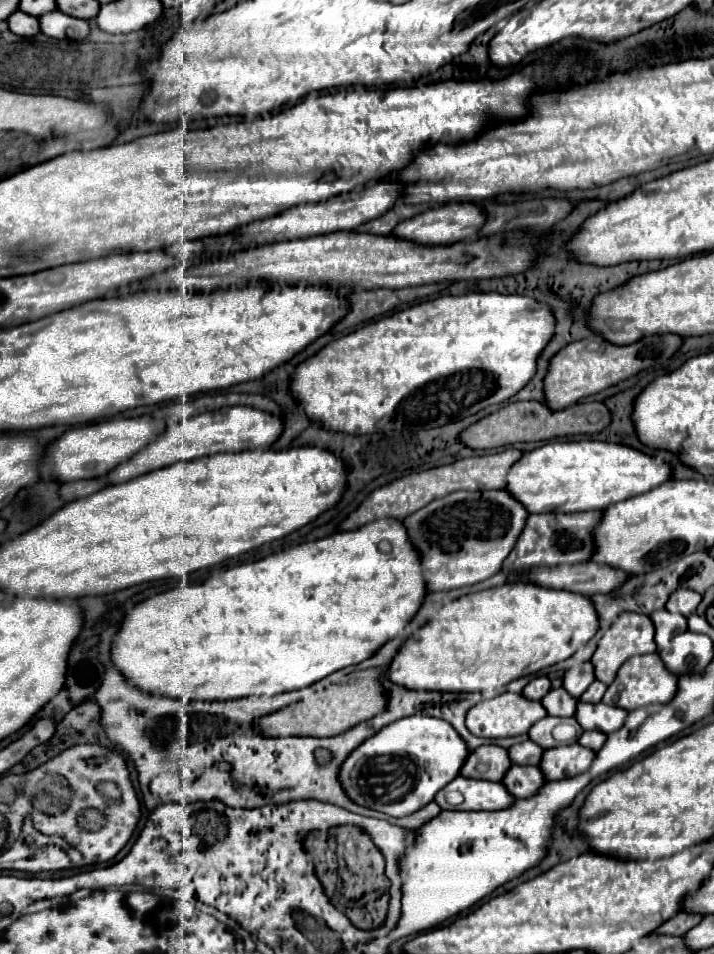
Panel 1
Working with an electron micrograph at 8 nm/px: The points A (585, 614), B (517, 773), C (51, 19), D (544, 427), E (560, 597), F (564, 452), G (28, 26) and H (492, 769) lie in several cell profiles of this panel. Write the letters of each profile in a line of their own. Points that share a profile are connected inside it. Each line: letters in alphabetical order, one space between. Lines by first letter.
A E
B
C
D
F
G
H

